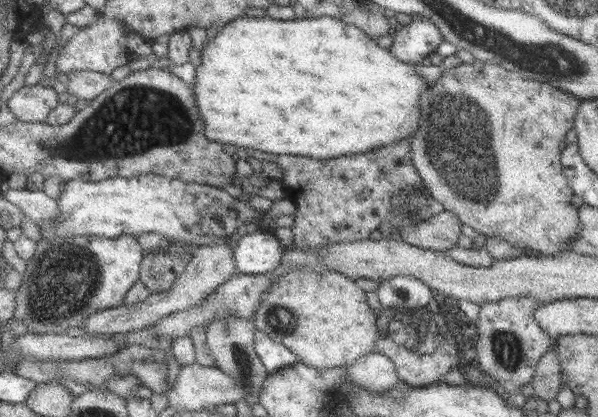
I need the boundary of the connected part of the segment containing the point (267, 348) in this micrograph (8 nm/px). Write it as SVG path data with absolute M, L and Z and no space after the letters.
M256 329L254 349L268 374L300 362L300 358L294 352L278 342L273 342L263 331Z

